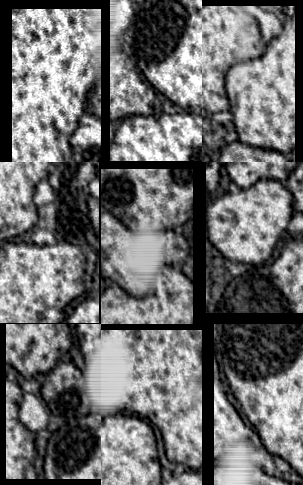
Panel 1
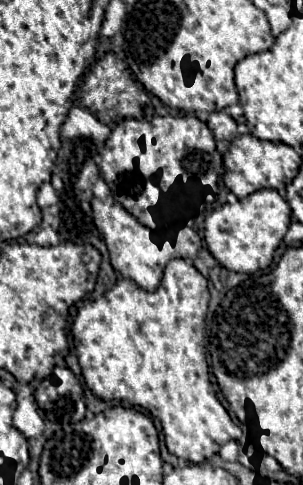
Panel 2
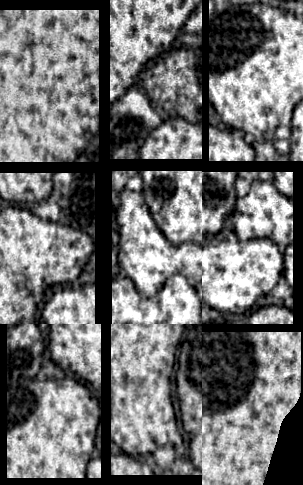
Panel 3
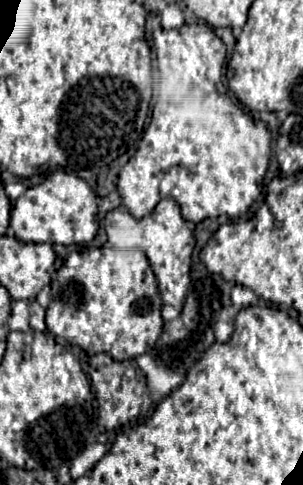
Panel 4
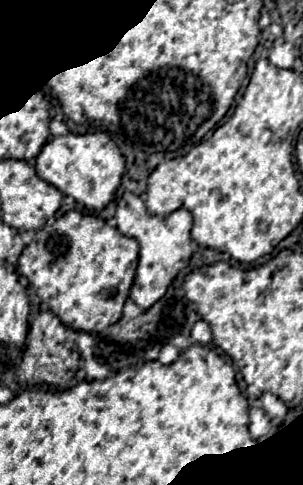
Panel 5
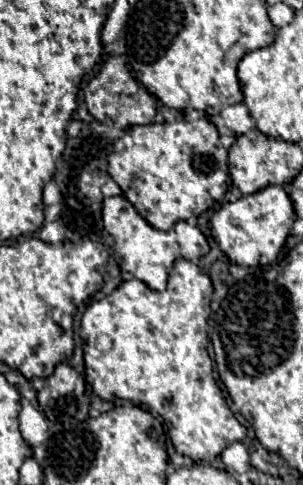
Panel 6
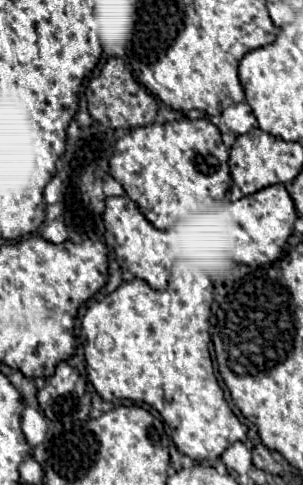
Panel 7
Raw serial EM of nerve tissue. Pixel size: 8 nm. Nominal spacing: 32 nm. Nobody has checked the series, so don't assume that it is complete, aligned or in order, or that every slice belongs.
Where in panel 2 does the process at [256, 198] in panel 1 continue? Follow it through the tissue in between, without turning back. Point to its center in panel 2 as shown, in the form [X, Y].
[243, 236]

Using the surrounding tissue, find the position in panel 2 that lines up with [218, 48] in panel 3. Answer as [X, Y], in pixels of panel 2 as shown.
[142, 41]

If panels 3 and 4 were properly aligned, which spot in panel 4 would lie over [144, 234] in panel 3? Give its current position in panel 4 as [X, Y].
[167, 262]

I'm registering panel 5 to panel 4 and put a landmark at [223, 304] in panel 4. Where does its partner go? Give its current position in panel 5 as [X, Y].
[183, 332]

